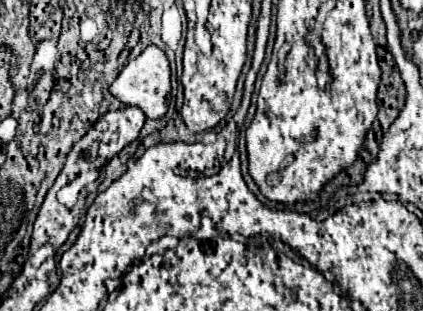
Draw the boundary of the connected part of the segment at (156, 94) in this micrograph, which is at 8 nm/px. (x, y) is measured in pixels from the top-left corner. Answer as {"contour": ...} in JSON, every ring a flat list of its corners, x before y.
{"contour":[[148,45,134,61,120,71,116,81,110,85,110,93,126,105,140,107,148,119,160,119,166,113,166,95,170,93,170,63,162,49]]}

